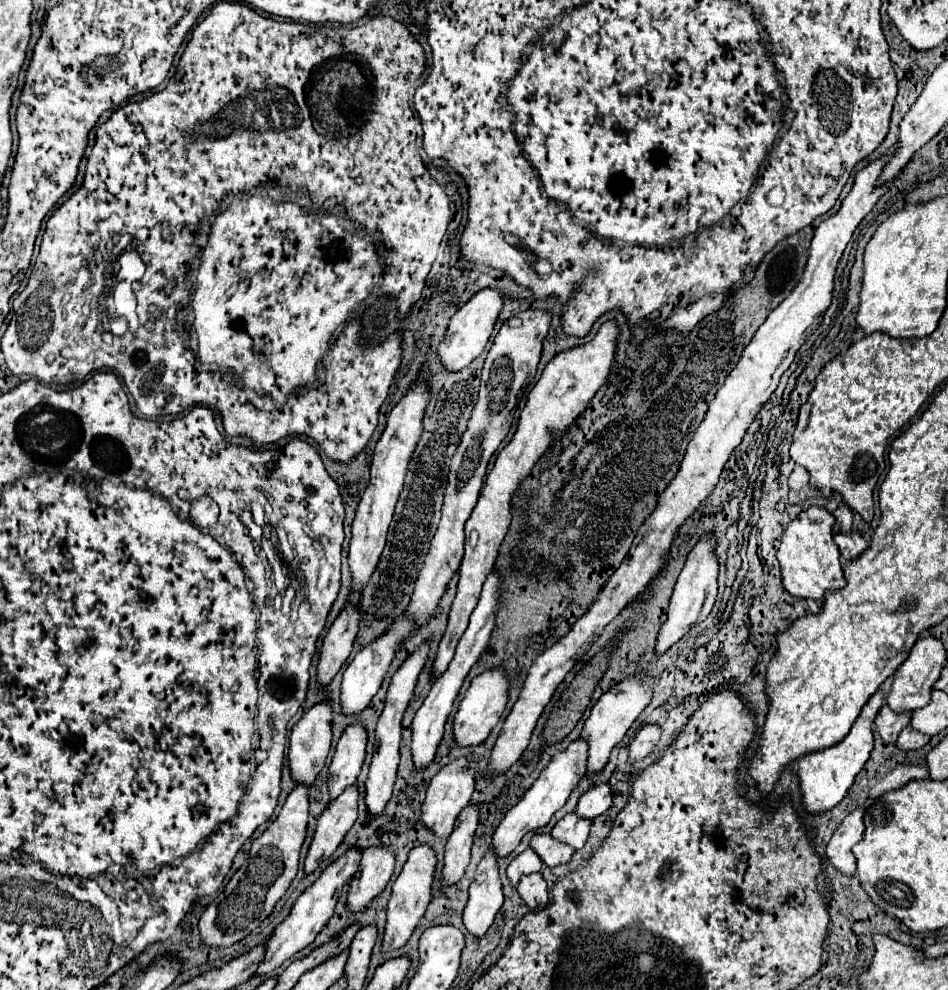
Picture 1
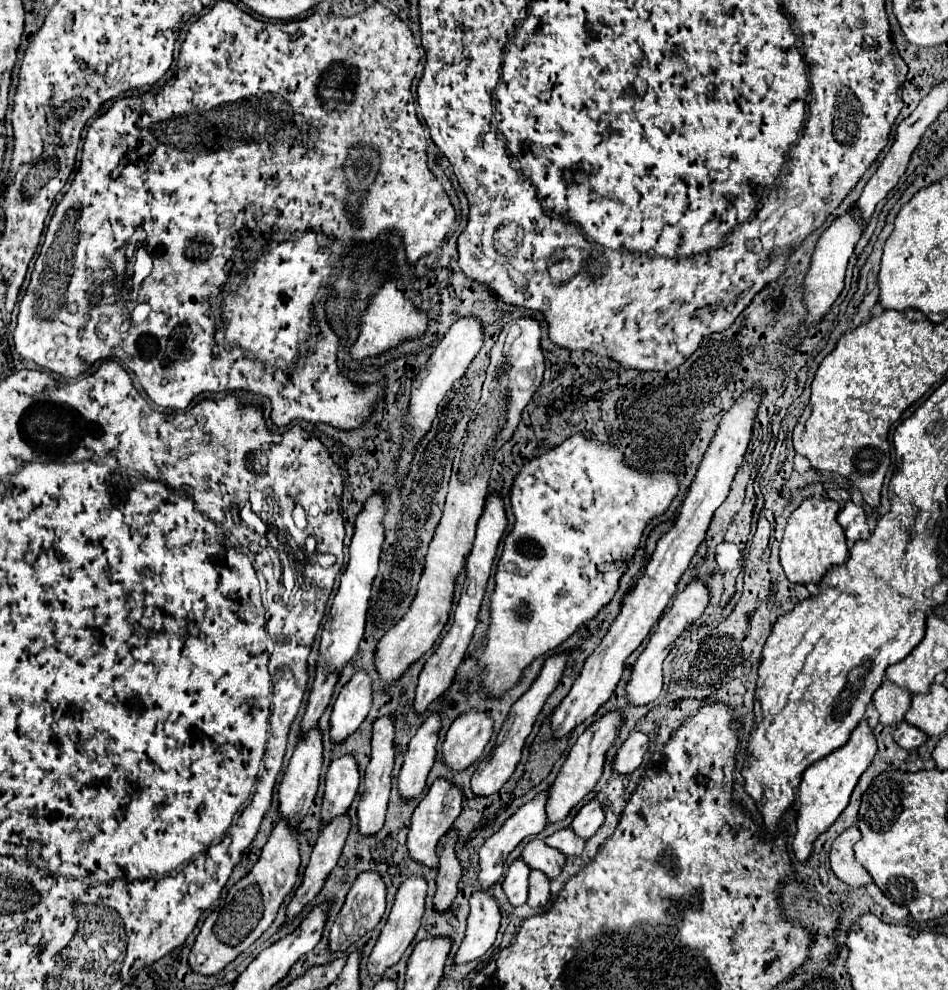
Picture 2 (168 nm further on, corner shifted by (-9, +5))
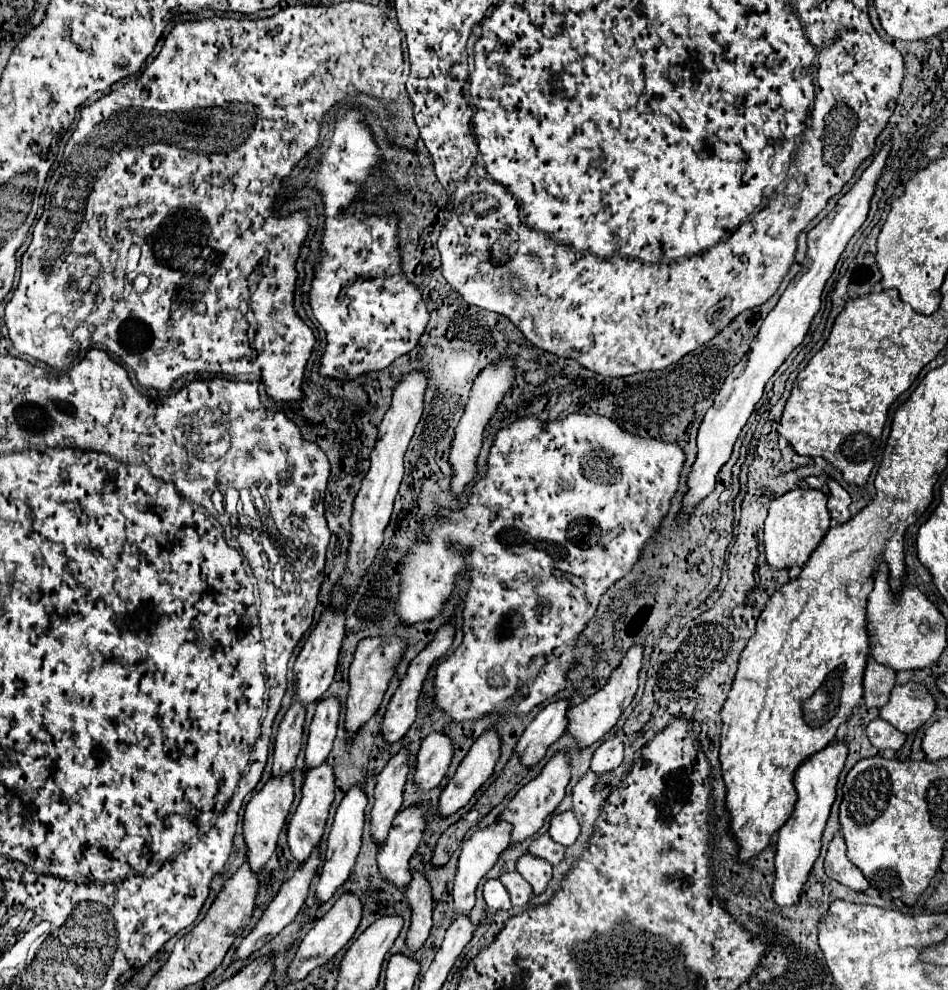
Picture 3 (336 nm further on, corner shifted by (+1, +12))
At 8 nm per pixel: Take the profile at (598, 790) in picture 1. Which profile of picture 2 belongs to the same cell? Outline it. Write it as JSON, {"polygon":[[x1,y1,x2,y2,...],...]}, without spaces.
{"polygon":[[591,800,589,804,585,804,579,814,573,818,571,822,571,828,573,832,579,836,579,838,591,838,599,826,603,824,603,810,601,810,601,804,597,800]]}

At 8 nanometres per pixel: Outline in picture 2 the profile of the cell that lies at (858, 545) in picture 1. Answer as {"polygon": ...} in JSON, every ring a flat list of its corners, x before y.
{"polygon":[[851,500,845,502,845,508,839,512,837,520,843,526,849,542,857,542,857,540,863,540,863,538,871,536,871,530,865,522,865,510,861,506,853,504]]}

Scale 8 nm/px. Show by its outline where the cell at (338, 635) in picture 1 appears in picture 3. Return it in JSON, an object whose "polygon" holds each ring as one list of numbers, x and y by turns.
{"polygon":[[293,701,289,711,285,713,275,737,273,775,285,775,295,767,295,759,301,749,305,713,307,713,307,707,305,703,299,703,299,701]]}

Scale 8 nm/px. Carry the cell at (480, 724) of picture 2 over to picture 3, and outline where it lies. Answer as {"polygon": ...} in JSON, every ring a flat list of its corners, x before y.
{"polygon":[[439,731,429,733,423,739,417,755,417,771,415,771,417,785,421,789,437,787,451,765,453,753,455,753,455,747,451,737]]}

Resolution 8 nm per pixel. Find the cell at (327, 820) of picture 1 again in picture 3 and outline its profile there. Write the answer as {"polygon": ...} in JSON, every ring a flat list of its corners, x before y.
{"polygon":[[313,847,313,853,309,855,309,859,305,859,299,867,297,867,297,871,295,871,295,875,291,877,291,879,287,879,283,885,281,885,281,889,279,889,279,893,275,895,275,899,269,903,269,907,265,909,265,913,263,913,263,917,259,919,259,923,253,927,253,931,241,941,241,945,237,947,237,953,235,953,235,959,243,959,243,957,249,957,251,953,255,953,265,941,269,941,269,939,273,939,275,935,279,935,281,933,281,929,285,927,285,925,289,925,293,919,295,919,295,915,299,913,299,909,303,907,303,903,305,903,305,899,307,899,307,893,309,893,309,885,311,885,311,879,315,877,315,873,317,873,317,867,319,867,319,847]]}

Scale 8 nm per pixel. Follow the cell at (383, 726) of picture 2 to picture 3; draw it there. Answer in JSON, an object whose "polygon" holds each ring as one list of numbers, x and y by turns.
{"polygon":[[363,783,353,785,345,793,345,797,343,797,339,809,337,809,331,833,329,833,327,857,325,857,325,863,323,863,323,869,321,869,321,879,319,879,319,885,317,885,319,901,327,901,335,893,335,889,349,877,349,873,355,865,355,859,357,859,357,853,359,853,359,847,361,847,363,825,365,825,365,807,367,807,367,793,365,793]]}

